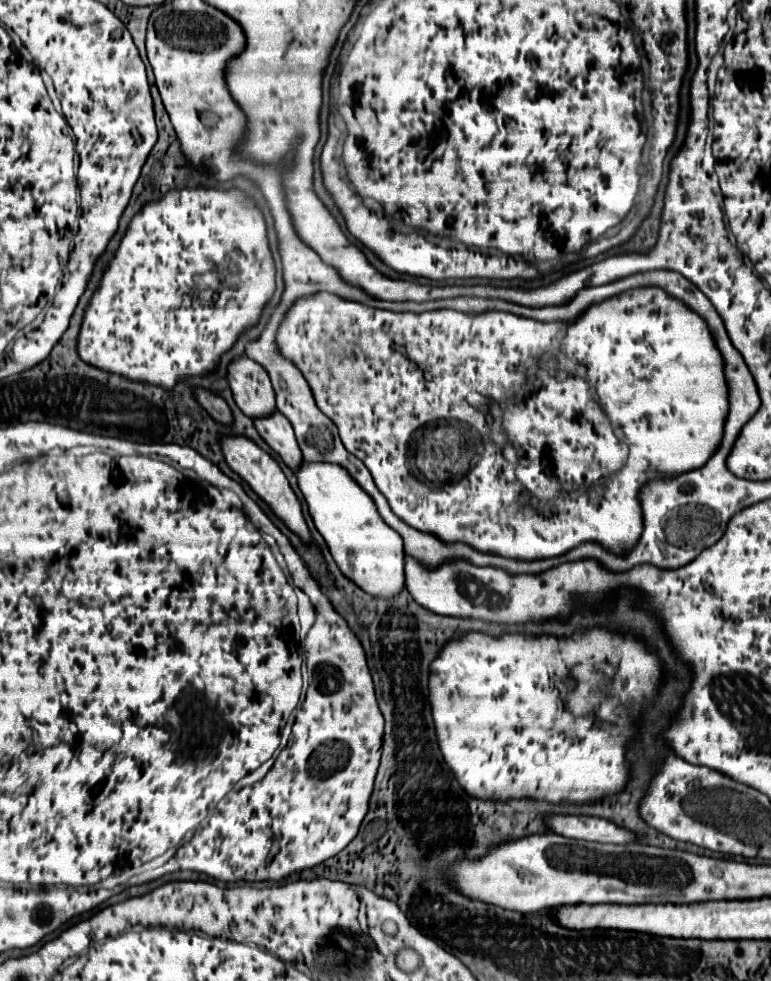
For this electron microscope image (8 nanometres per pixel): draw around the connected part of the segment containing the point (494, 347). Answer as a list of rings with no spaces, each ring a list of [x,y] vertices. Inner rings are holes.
[[[642,286],[642,288],[632,288],[632,290],[626,290],[626,292],[622,292],[622,294],[616,294],[616,296],[612,296],[612,298],[606,298],[606,300],[602,300],[602,302],[596,302],[596,304],[592,304],[592,306],[588,306],[588,308],[586,308],[586,310],[584,310],[584,312],[582,312],[582,316],[578,316],[578,318],[576,318],[576,322],[572,322],[572,324],[568,324],[568,328],[566,328],[566,338],[564,338],[564,352],[566,352],[566,356],[568,356],[568,358],[574,358],[574,360],[576,360],[576,362],[580,362],[580,364],[584,364],[584,366],[586,366],[586,370],[588,370],[588,376],[586,376],[586,384],[584,384],[584,386],[580,386],[580,384],[578,384],[578,382],[576,382],[576,378],[578,378],[578,376],[576,376],[576,374],[574,374],[574,372],[572,372],[572,370],[564,370],[564,368],[560,368],[560,366],[558,366],[558,360],[556,360],[556,358],[554,358],[554,356],[548,356],[548,354],[546,354],[546,352],[548,352],[548,348],[550,348],[550,340],[552,340],[552,336],[554,336],[554,334],[556,334],[556,332],[558,332],[558,330],[560,330],[560,328],[562,328],[562,324],[560,324],[560,322],[536,322],[536,320],[530,320],[530,318],[522,318],[522,316],[514,316],[514,314],[508,314],[508,312],[482,312],[482,314],[464,314],[464,312],[456,312],[456,310],[432,310],[432,312],[420,312],[420,314],[414,314],[414,312],[392,312],[392,310],[378,310],[378,308],[370,308],[370,306],[366,306],[366,304],[358,304],[358,302],[352,302],[352,300],[344,300],[344,298],[340,298],[340,296],[334,296],[334,294],[328,294],[328,292],[320,292],[320,294],[314,294],[314,296],[306,296],[306,298],[302,298],[302,300],[298,300],[298,302],[296,302],[296,304],[294,304],[294,306],[292,306],[292,310],[290,310],[290,312],[288,312],[288,314],[286,314],[286,320],[284,320],[284,322],[282,322],[282,324],[280,324],[280,330],[278,330],[278,340],[276,340],[276,342],[278,342],[278,348],[280,348],[280,352],[282,352],[282,354],[284,354],[284,356],[286,356],[286,358],[288,358],[288,360],[292,360],[292,362],[294,362],[294,364],[296,364],[296,366],[298,366],[298,368],[300,368],[300,372],[302,372],[302,374],[304,374],[304,378],[306,378],[306,382],[308,382],[308,384],[310,384],[310,388],[312,388],[312,394],[314,394],[314,400],[316,400],[316,406],[318,406],[318,408],[320,408],[320,410],[322,410],[322,412],[324,412],[324,414],[326,414],[326,416],[328,416],[328,418],[330,418],[330,420],[332,420],[332,422],[334,422],[334,424],[336,424],[336,426],[338,426],[338,434],[340,434],[340,438],[342,438],[342,444],[344,444],[344,446],[346,446],[346,450],[348,450],[348,452],[350,452],[350,454],[354,454],[354,456],[356,456],[356,458],[360,458],[360,460],[362,460],[362,462],[364,462],[364,466],[366,466],[366,468],[368,468],[368,470],[370,470],[370,474],[372,474],[372,478],[374,478],[374,482],[376,482],[376,486],[378,486],[378,490],[380,490],[380,492],[382,492],[382,494],[384,494],[384,496],[386,496],[386,500],[388,500],[388,504],[390,504],[390,508],[392,508],[392,512],[394,512],[394,514],[396,514],[396,516],[398,516],[398,518],[400,518],[400,520],[402,520],[402,522],[406,522],[406,524],[408,524],[408,526],[412,526],[412,528],[416,528],[416,530],[420,530],[420,532],[428,532],[428,534],[434,534],[434,536],[436,536],[436,538],[440,538],[440,540],[442,540],[442,542],[444,542],[444,544],[454,544],[454,542],[464,542],[464,544],[468,544],[468,546],[472,546],[472,548],[474,548],[474,550],[480,550],[480,552],[484,552],[484,554],[498,554],[498,556],[504,556],[504,558],[512,558],[512,560],[524,560],[524,562],[532,562],[532,560],[544,560],[544,558],[554,558],[554,556],[562,556],[562,554],[566,554],[566,552],[568,552],[568,550],[572,550],[572,548],[576,548],[576,546],[580,546],[580,544],[582,544],[582,542],[596,542],[596,544],[602,544],[602,548],[604,548],[604,550],[608,550],[608,552],[612,552],[612,554],[616,554],[616,556],[624,556],[624,554],[628,554],[628,550],[630,550],[630,544],[634,544],[634,542],[638,542],[638,540],[640,540],[640,534],[642,534],[642,506],[640,506],[640,500],[638,500],[638,492],[640,492],[640,488],[644,488],[644,484],[648,484],[648,482],[650,482],[650,480],[658,480],[658,478],[676,478],[676,476],[680,476],[680,474],[686,474],[686,472],[690,472],[690,470],[696,470],[696,468],[702,468],[702,464],[706,464],[706,462],[708,462],[708,460],[710,460],[710,456],[712,456],[712,454],[714,454],[714,452],[716,452],[716,450],[718,450],[718,444],[720,444],[720,440],[722,440],[722,424],[724,424],[724,422],[726,422],[726,408],[728,408],[728,406],[730,406],[730,404],[728,404],[728,396],[726,396],[726,376],[722,376],[722,356],[720,356],[720,354],[718,354],[718,348],[716,348],[716,344],[714,344],[714,338],[712,338],[712,336],[710,336],[710,330],[708,330],[708,324],[706,324],[706,320],[702,320],[702,316],[698,316],[698,314],[696,314],[696,312],[694,312],[694,310],[692,310],[692,308],[688,308],[688,306],[686,306],[686,304],[684,304],[684,302],[680,302],[680,300],[676,300],[676,298],[670,298],[670,294],[668,294],[668,292],[664,292],[664,290],[662,290],[662,288],[656,288],[656,286]],[[532,358],[536,358],[536,360],[538,360],[538,364],[536,364],[536,366],[534,366],[534,368],[528,368],[528,366],[526,366],[526,364],[528,364],[528,362],[532,362]],[[524,386],[532,386],[532,388],[534,388],[534,390],[530,390],[530,392],[524,392],[524,390],[520,390],[520,388],[524,388]],[[472,391],[476,391],[476,392],[478,392],[478,393],[480,393],[480,394],[482,394],[482,396],[486,396],[486,397],[487,397],[487,398],[489,398],[489,399],[492,399],[492,400],[493,400],[493,401],[495,401],[495,402],[496,402],[496,403],[495,403],[495,404],[497,404],[497,405],[498,405],[498,406],[499,406],[499,408],[500,408],[500,410],[501,410],[501,411],[502,411],[502,406],[503,406],[503,402],[504,402],[504,401],[505,401],[505,400],[506,400],[506,398],[508,398],[508,396],[510,396],[510,394],[512,394],[512,396],[510,396],[510,398],[508,398],[508,402],[506,402],[506,406],[504,406],[504,418],[502,418],[502,422],[504,422],[504,440],[506,440],[506,442],[508,442],[508,444],[510,444],[510,446],[512,446],[512,448],[510,448],[510,447],[509,447],[509,446],[505,446],[505,448],[504,448],[504,451],[503,451],[503,453],[501,453],[501,452],[500,452],[500,450],[499,450],[499,449],[498,449],[498,448],[497,448],[497,447],[496,447],[496,445],[495,445],[495,444],[494,444],[494,442],[492,442],[492,439],[491,439],[491,438],[490,438],[490,437],[489,437],[489,438],[487,438],[487,441],[486,441],[486,444],[485,444],[485,448],[484,448],[484,450],[482,450],[482,453],[481,453],[481,460],[480,460],[480,461],[479,461],[479,462],[478,462],[478,460],[466,460],[466,456],[462,456],[462,452],[470,452],[470,450],[464,450],[464,444],[462,444],[462,440],[460,440],[460,438],[458,438],[458,434],[454,434],[454,430],[450,430],[450,422],[452,422],[452,424],[454,424],[454,421],[458,421],[458,422],[460,422],[460,426],[462,426],[462,424],[464,424],[464,426],[466,426],[466,424],[468,424],[468,425],[469,425],[469,426],[470,426],[470,428],[474,428],[474,434],[476,434],[476,436],[478,436],[478,438],[476,438],[476,442],[482,442],[482,436],[486,436],[486,435],[487,435],[487,434],[489,434],[489,433],[490,433],[490,432],[491,432],[491,431],[490,431],[490,429],[489,429],[489,428],[485,428],[485,427],[484,427],[484,421],[485,421],[485,422],[486,422],[486,423],[487,423],[487,425],[488,425],[488,420],[489,420],[489,417],[490,417],[490,416],[487,416],[487,415],[485,415],[485,414],[483,414],[483,413],[482,413],[482,412],[481,412],[481,411],[479,411],[479,410],[477,410],[477,409],[476,409],[476,408],[475,408],[475,407],[473,407],[473,406],[471,406],[471,405],[469,405],[469,404],[468,404],[468,402],[467,402],[467,400],[466,400],[466,398],[467,398],[467,395],[468,395],[468,394],[469,394],[469,393],[471,393],[471,392],[472,392]],[[506,469],[512,469],[512,470],[511,470],[511,472],[512,472],[512,474],[513,474],[513,473],[514,473],[514,478],[510,478],[510,480],[508,480],[508,482],[504,482],[504,480],[502,480],[502,477],[501,477],[501,473],[502,473],[502,471],[503,471],[503,470],[506,470]],[[588,492],[590,492],[590,494],[596,494],[596,492],[598,492],[598,494],[602,494],[602,500],[600,500],[600,504],[598,504],[598,506],[592,506],[592,504],[590,504],[590,500],[588,500]],[[520,498],[532,498],[532,500],[534,500],[534,502],[536,502],[536,504],[540,504],[540,502],[546,502],[546,504],[550,504],[550,506],[554,506],[554,514],[552,514],[552,516],[548,516],[548,518],[542,518],[542,514],[540,514],[540,512],[538,512],[538,508],[534,508],[534,518],[516,518],[516,502],[518,502],[518,500],[520,500]]]

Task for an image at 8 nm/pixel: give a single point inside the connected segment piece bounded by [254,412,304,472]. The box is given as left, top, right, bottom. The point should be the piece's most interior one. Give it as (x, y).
(276, 431)

